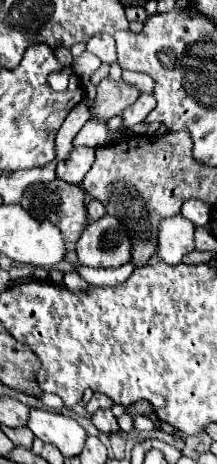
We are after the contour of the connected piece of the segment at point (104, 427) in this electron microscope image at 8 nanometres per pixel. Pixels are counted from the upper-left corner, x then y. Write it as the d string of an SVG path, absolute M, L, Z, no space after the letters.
M99 409L97 413L91 415L91 421L93 421L93 425L95 425L101 433L105 433L105 435L109 435L109 433L117 433L117 431L119 431L117 419L113 417L111 409Z

